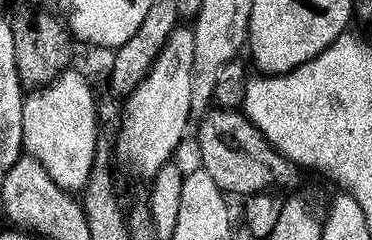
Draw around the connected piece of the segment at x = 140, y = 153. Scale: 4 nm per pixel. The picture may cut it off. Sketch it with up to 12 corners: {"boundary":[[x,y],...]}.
{"boundary":[[193,29],[129,95],[116,158],[153,179],[186,138]]}

